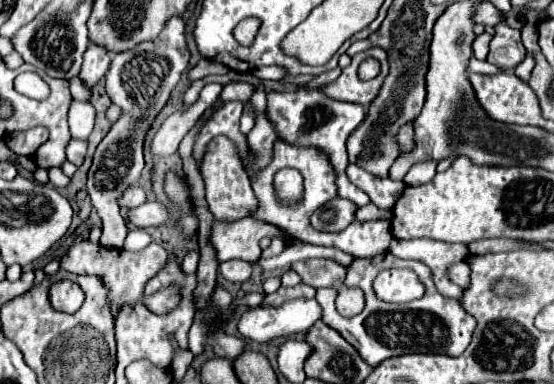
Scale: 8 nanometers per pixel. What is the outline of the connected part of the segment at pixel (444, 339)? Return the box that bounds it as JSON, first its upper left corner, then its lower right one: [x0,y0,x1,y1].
[317,253,475,367]

